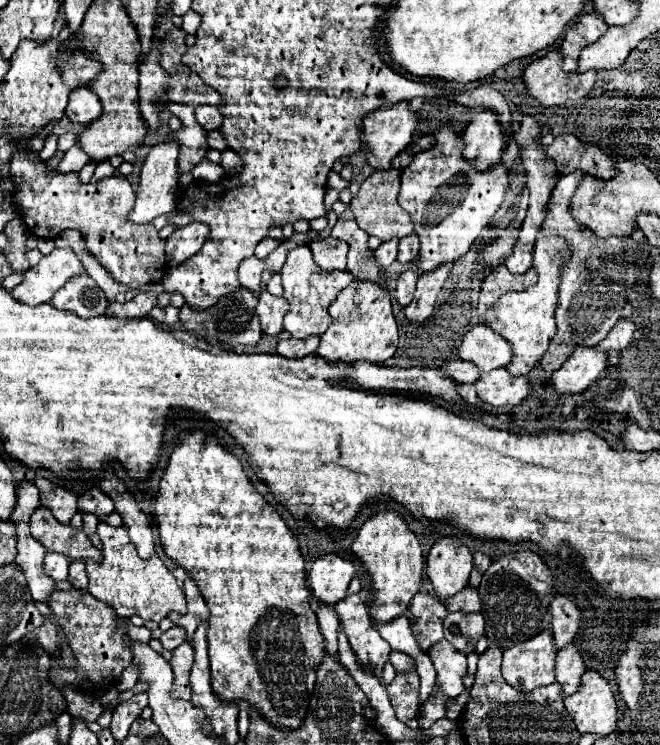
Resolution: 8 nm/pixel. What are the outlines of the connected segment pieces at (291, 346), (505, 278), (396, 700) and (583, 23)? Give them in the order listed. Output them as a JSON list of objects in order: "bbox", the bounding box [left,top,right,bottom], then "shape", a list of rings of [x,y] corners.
[{"bbox":[276,336,320,358],"shape":[[[310,336],[308,340],[288,338],[288,340],[280,340],[276,352],[286,358],[302,358],[302,356],[314,354],[318,346],[320,346],[320,336]]]},{"bbox":[478,266,538,314],"shape":[[[506,266],[494,268],[482,282],[482,290],[480,290],[478,299],[478,314],[487,312],[488,308],[492,308],[494,302],[508,290],[523,291],[520,288],[530,288],[534,284],[534,280],[538,280],[538,274],[532,268],[524,274],[512,274],[506,270]]]},{"bbox":[386,674,418,722],"shape":[[[398,674],[394,682],[386,688],[396,718],[408,722],[418,716],[418,674]]]},{"bbox":[560,12,610,72],"shape":[[[598,12],[584,14],[572,28],[568,28],[560,52],[564,54],[564,70],[566,72],[576,72],[578,60],[580,60],[580,50],[586,48],[588,44],[596,42],[610,26],[604,24],[604,18]]]}]

